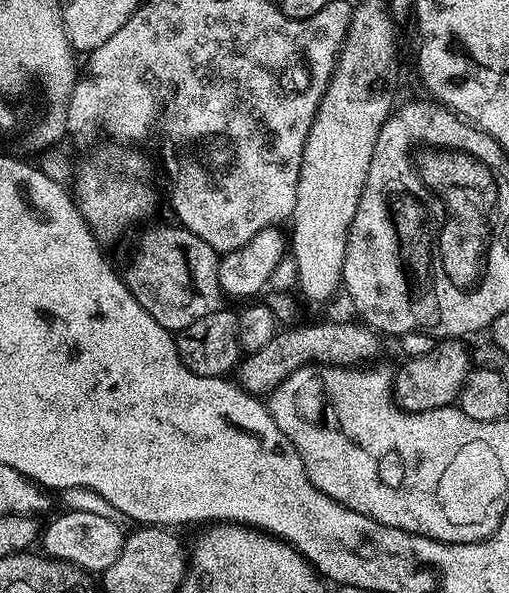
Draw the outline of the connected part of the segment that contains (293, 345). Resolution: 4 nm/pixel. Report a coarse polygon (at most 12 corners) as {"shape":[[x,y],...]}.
{"shape":[[360,321],[278,329],[235,370],[265,396],[304,366],[361,368],[381,354]]}

